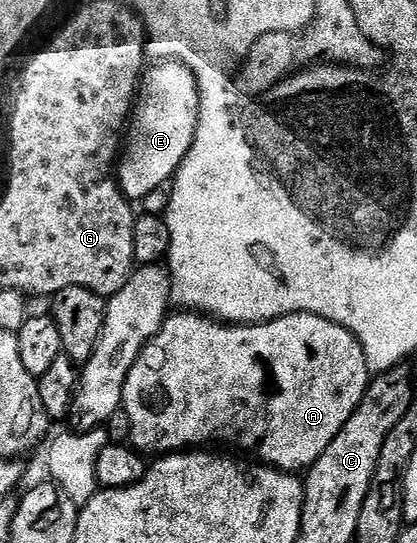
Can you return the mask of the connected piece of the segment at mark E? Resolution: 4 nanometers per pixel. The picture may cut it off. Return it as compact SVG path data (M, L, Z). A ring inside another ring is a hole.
M175 59L157 61L142 74L137 88L137 98L127 124L127 134L124 136L115 168L117 184L120 185L126 199L130 201L145 199L152 191L159 190L164 183L166 186L177 174L179 165L184 163L187 153L195 141L195 133L199 125L200 104L197 79L193 75L193 70L185 63L178 63Z

